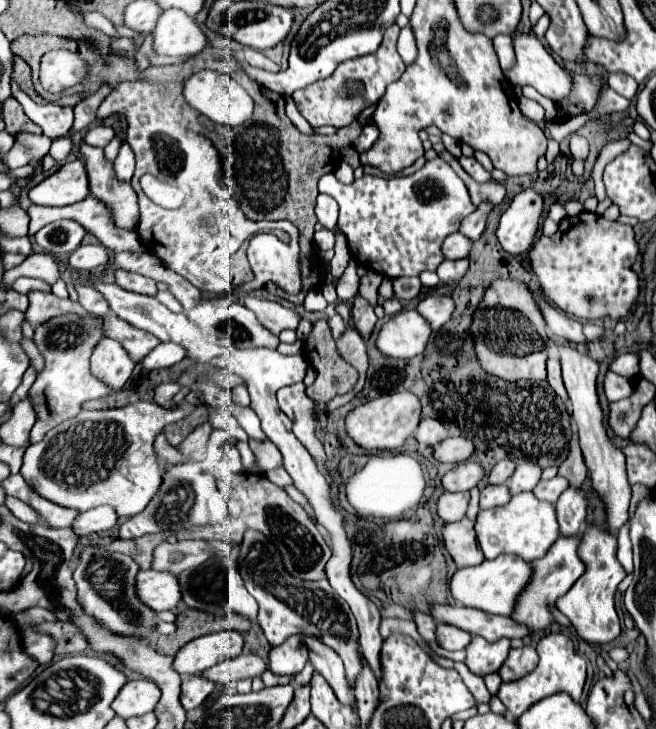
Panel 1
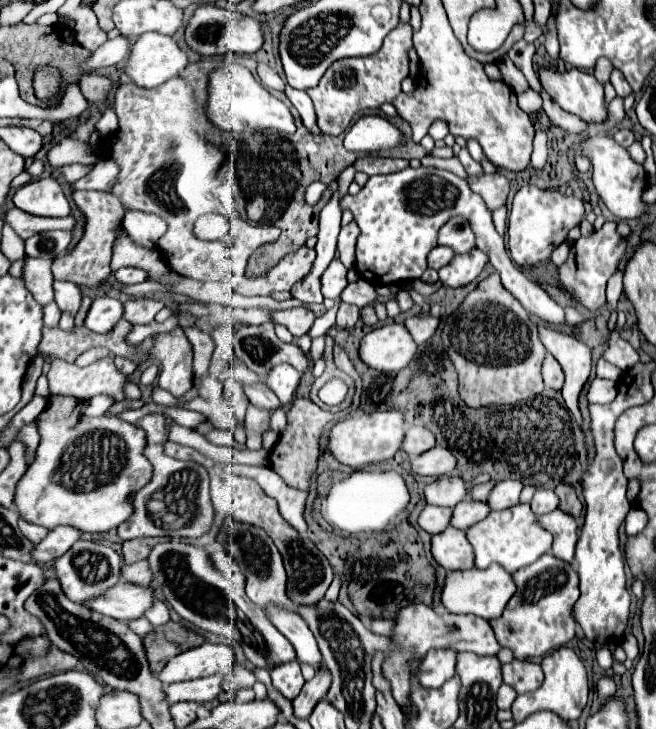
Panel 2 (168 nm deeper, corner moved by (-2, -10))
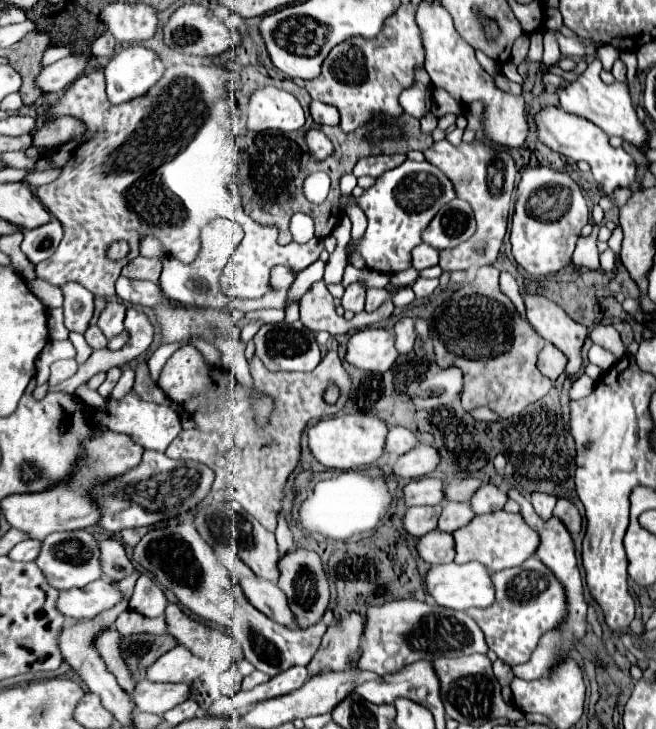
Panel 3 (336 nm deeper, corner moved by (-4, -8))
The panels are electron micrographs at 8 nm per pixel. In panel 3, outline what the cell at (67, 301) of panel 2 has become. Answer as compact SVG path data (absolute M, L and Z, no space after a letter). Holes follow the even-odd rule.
M79 282L63 284L61 292L65 296L65 300L63 300L65 326L69 330L83 334L93 316L93 294L87 292Z

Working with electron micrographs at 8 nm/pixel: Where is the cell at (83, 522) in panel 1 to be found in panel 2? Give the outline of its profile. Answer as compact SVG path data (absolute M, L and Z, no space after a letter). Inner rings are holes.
M59 526L59 528L51 530L35 546L33 562L51 562L51 560L55 560L63 552L67 552L71 548L71 544L79 538L81 538L81 532L77 528L71 528L71 526Z

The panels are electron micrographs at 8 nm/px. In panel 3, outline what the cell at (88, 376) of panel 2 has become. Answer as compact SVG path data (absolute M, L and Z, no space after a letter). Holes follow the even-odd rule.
M57 360L51 364L51 376L49 376L49 384L57 384L69 376L73 376L77 372L77 362L75 360Z

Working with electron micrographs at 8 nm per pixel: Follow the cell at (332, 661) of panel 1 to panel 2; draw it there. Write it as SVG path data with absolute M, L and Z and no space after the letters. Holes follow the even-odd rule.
M271 604L271 608L265 608L265 614L271 620L271 624L295 646L301 662L307 662L313 668L321 666L323 658L317 648L315 636L301 616L295 616L295 612L287 612L285 608L275 608L275 604Z

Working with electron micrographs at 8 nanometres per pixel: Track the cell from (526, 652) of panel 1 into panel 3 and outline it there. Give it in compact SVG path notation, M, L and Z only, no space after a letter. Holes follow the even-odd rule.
M495 660L495 662L493 662L493 672L495 672L495 676L497 676L497 680L499 680L501 686L509 686L511 680L515 678L511 666L505 664L503 660Z

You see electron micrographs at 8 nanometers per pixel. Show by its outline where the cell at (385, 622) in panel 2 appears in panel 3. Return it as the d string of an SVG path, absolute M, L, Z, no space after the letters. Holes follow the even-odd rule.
M351 612L345 620L337 620L333 626L329 626L317 654L307 666L309 678L323 674L327 670L331 672L345 670L349 658L353 658L355 650L359 648L363 630L365 630L365 618L357 612Z

